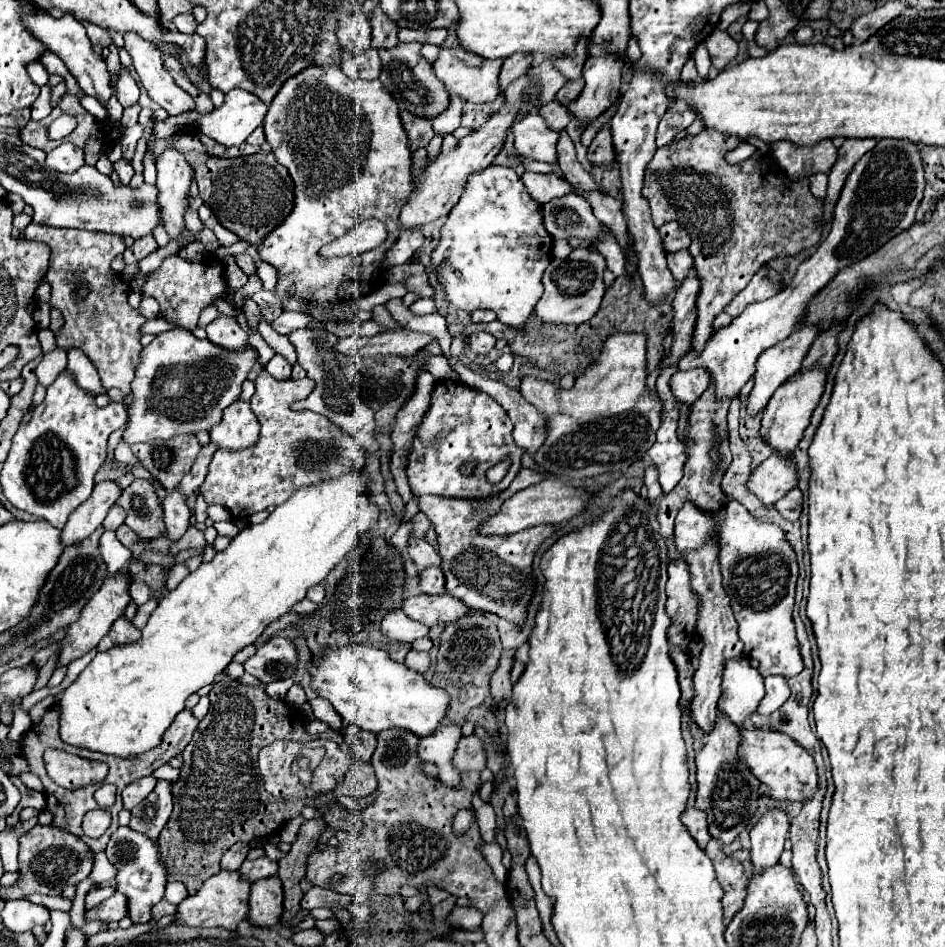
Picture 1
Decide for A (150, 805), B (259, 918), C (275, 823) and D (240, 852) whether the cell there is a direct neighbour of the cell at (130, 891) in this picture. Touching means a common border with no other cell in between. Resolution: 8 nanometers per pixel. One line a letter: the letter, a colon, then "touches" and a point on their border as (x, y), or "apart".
A: touches (141, 833)
B: apart
C: touches (161, 861)
D: apart

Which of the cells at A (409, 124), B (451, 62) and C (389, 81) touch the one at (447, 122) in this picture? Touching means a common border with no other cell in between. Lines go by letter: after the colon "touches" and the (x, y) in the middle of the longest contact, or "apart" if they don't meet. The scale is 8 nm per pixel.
A: touches (432, 127)
B: touches (459, 96)
C: touches (444, 110)

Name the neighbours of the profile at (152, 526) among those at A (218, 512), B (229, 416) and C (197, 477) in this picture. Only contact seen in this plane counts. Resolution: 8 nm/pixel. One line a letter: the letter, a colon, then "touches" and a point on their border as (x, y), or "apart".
A: apart
B: apart
C: apart

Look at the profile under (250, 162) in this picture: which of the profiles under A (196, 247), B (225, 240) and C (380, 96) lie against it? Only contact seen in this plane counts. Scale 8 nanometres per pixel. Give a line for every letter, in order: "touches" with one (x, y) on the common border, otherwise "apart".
A: apart
B: touches (230, 230)
C: touches (293, 195)

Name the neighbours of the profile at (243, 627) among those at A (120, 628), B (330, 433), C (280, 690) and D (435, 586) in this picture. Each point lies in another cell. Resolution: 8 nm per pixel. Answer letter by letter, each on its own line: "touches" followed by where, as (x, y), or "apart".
A: touches (123, 643)
B: touches (317, 483)
C: apart
D: apart

